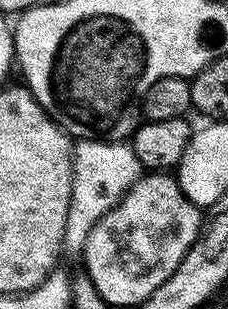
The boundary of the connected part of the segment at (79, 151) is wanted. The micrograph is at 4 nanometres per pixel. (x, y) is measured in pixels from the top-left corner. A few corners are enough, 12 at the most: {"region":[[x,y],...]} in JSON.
{"region":[[73,143],[73,195],[64,246],[91,229],[143,168],[132,146]]}

